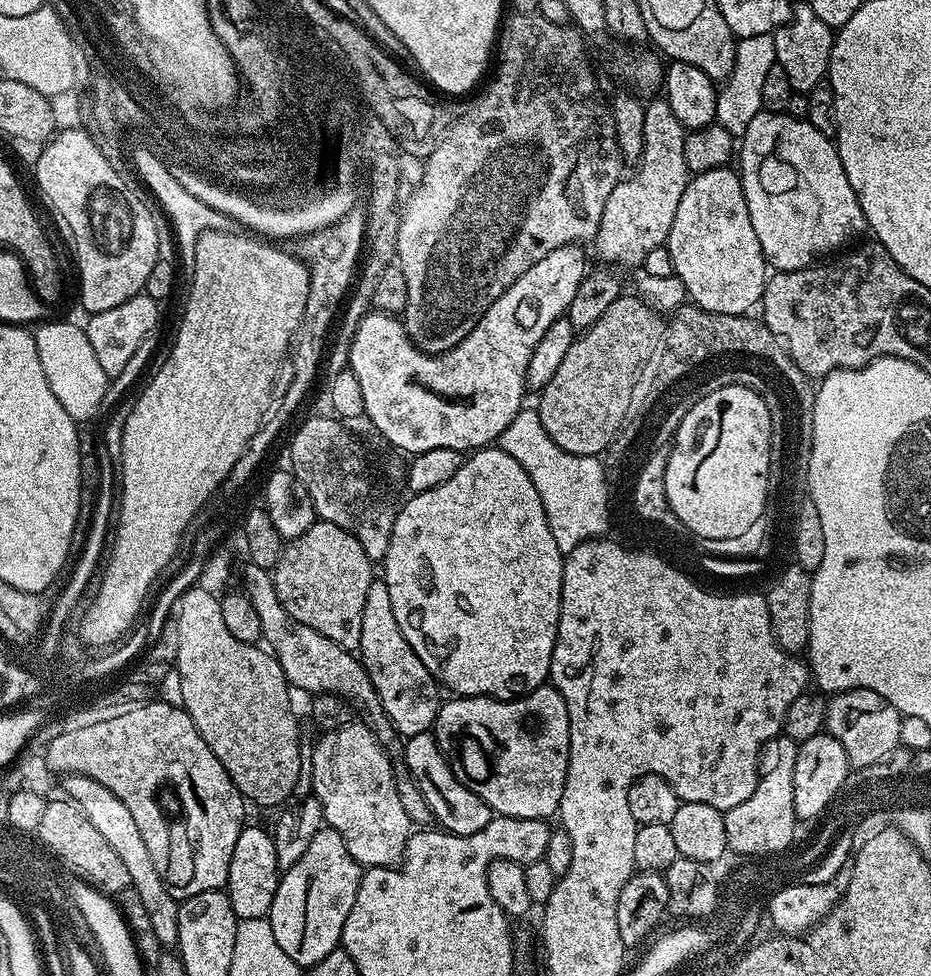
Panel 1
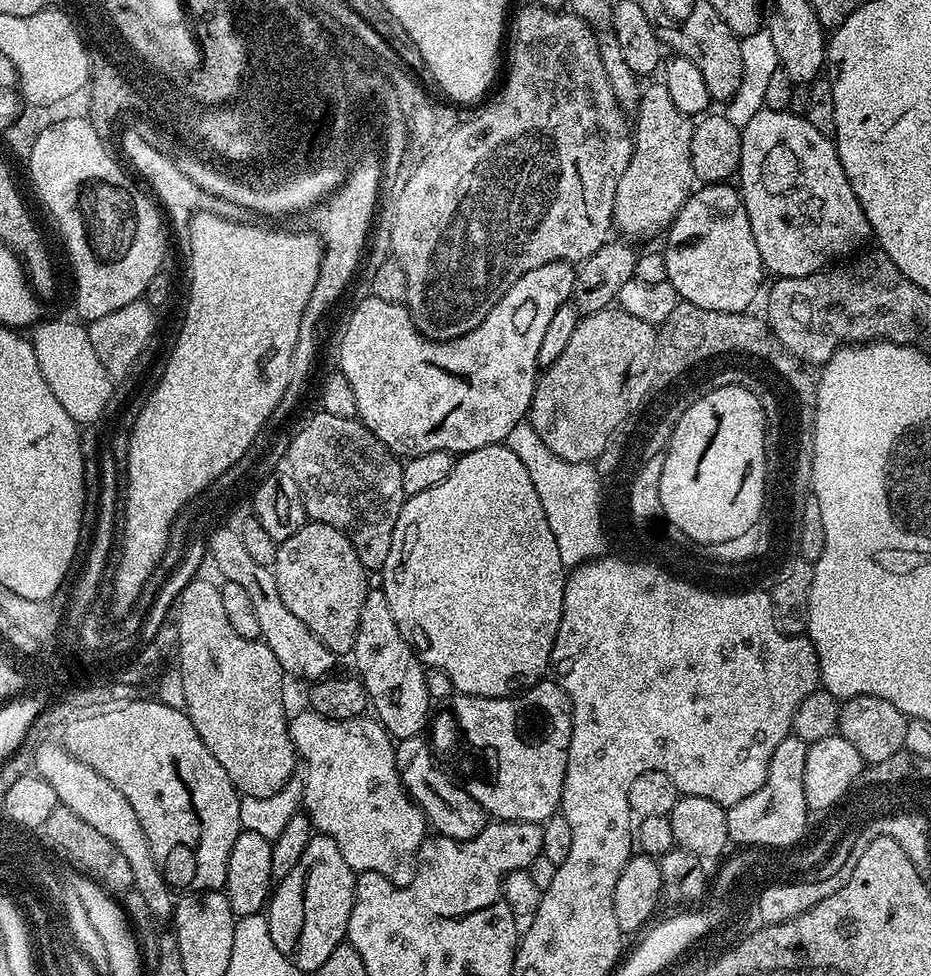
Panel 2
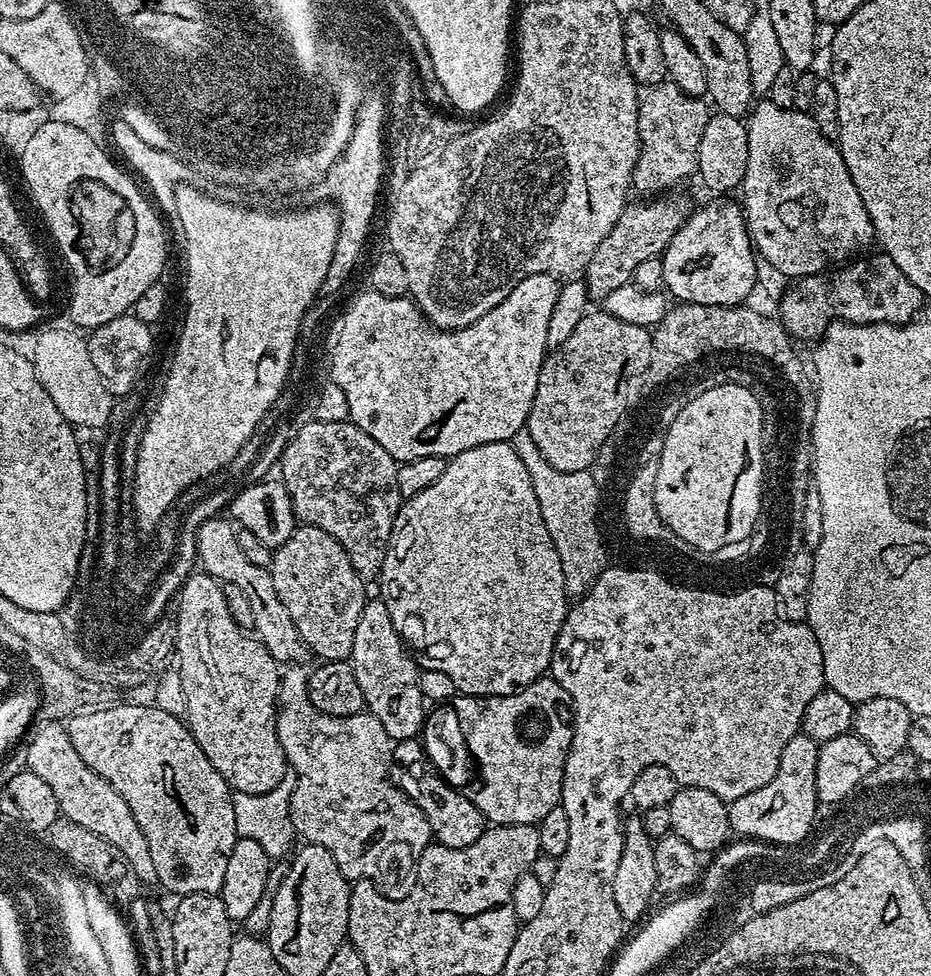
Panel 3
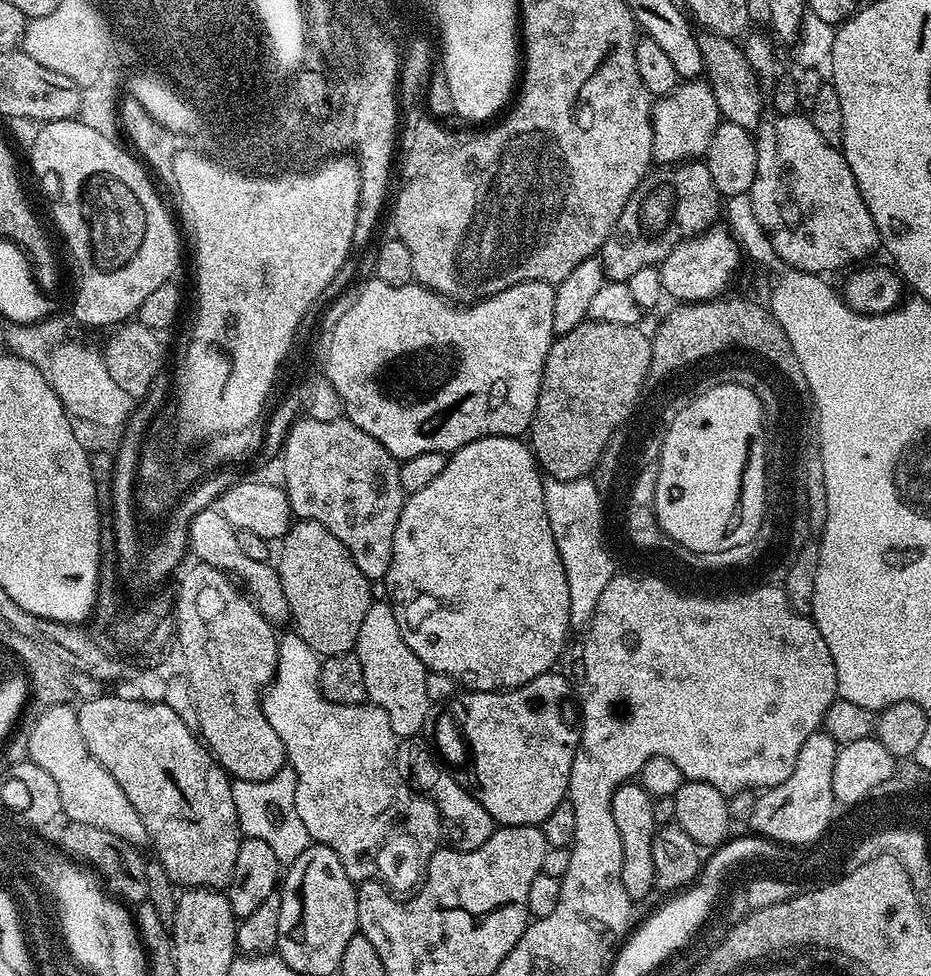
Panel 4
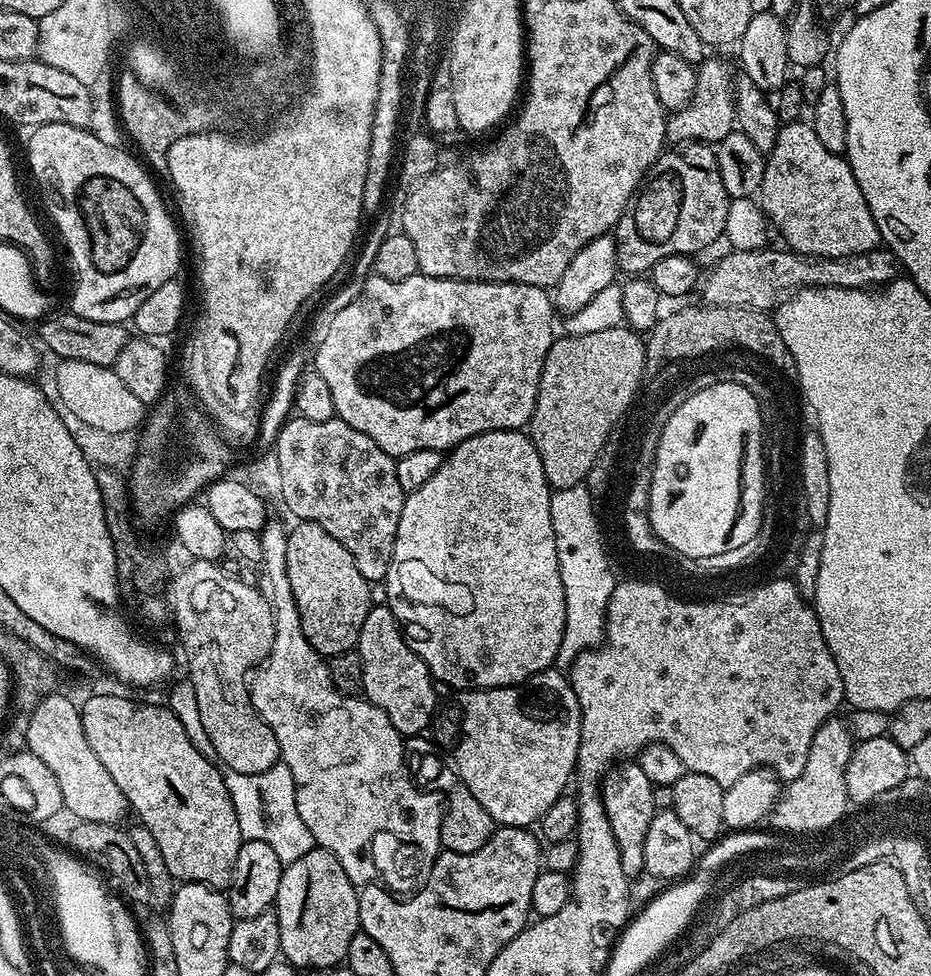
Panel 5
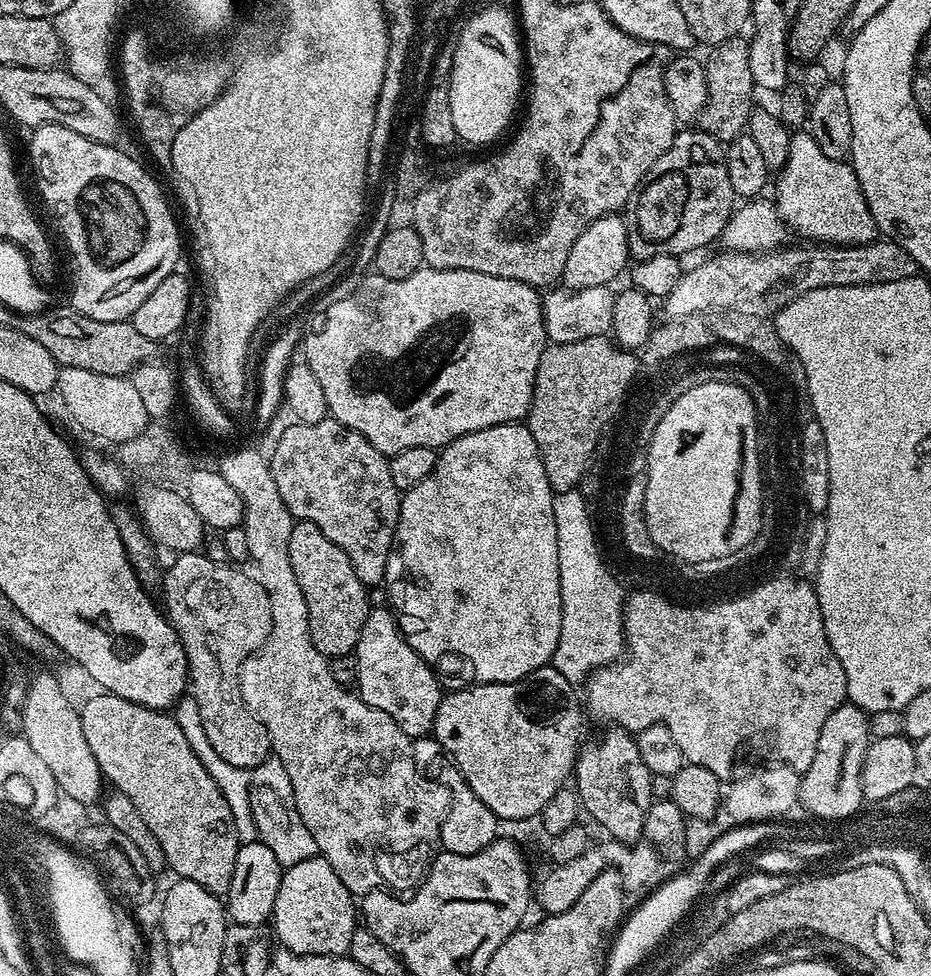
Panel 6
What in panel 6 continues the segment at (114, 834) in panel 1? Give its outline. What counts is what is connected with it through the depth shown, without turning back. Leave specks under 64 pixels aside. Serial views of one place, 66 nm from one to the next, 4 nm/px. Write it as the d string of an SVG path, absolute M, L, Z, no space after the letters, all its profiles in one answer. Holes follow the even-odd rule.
M40 672L33 680L31 677L27 681L22 722L24 740L30 742L34 754L40 755L42 762L46 762L50 774L54 774L57 789L63 795L65 792L69 796L69 801L77 800L80 804L92 804L97 799L97 803L105 791L106 781L93 752L90 751L90 746L86 746L86 734L82 734L82 722L77 705L74 706L68 701L58 677L51 676L48 672Z

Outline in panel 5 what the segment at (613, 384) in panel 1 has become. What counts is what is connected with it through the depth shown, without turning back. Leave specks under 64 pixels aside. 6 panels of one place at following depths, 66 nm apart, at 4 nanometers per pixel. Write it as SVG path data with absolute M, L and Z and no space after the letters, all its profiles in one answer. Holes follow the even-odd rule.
M627 326L597 330L594 334L581 336L564 334L561 337L561 340L560 337L553 339L546 354L538 382L538 398L530 421L530 435L542 458L542 470L546 470L548 485L553 490L587 481L588 472L603 453L605 432L628 404L633 389L639 386L641 351L646 346L645 337Z

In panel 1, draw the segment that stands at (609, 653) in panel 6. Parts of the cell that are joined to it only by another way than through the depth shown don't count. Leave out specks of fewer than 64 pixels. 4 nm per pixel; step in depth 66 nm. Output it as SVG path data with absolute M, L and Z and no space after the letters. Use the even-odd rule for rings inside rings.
M531 406L521 408L514 422L502 430L498 447L530 474L530 482L534 482L534 490L538 490L538 498L542 498L542 510L546 510L550 534L554 534L560 552L573 552L587 540L599 537L599 530L603 527L604 496L610 492L600 456L579 456L562 450L562 446L546 434L539 411Z

